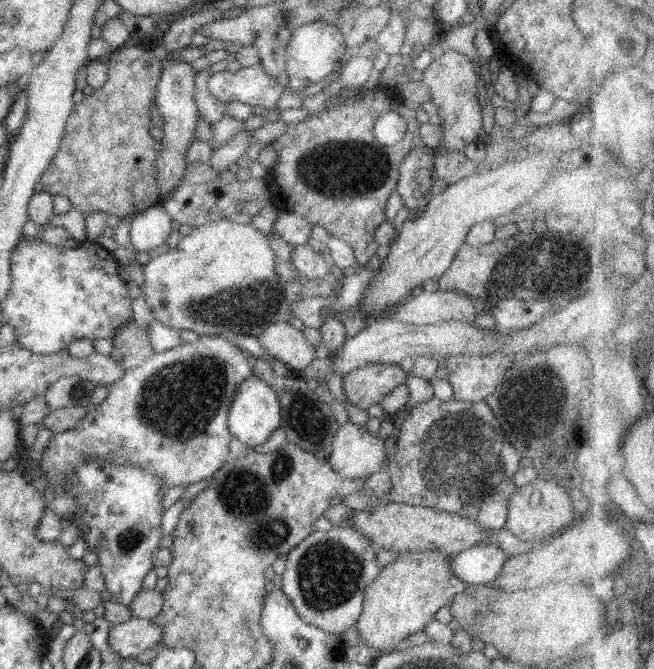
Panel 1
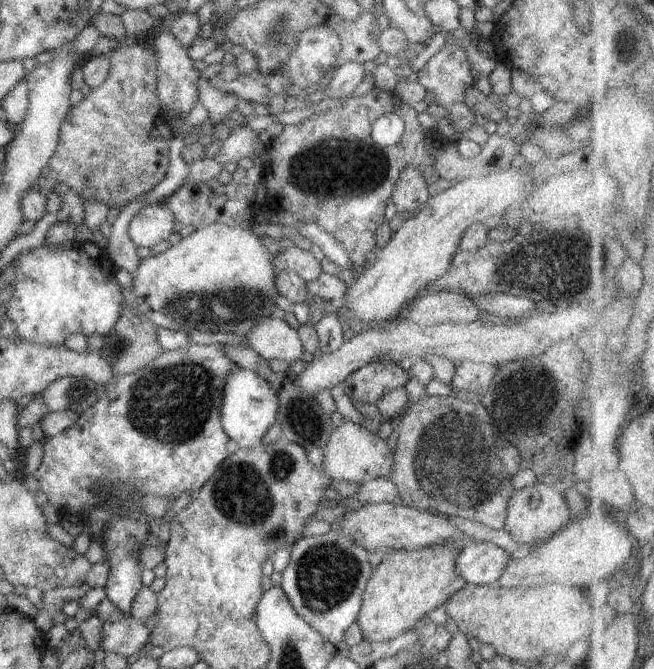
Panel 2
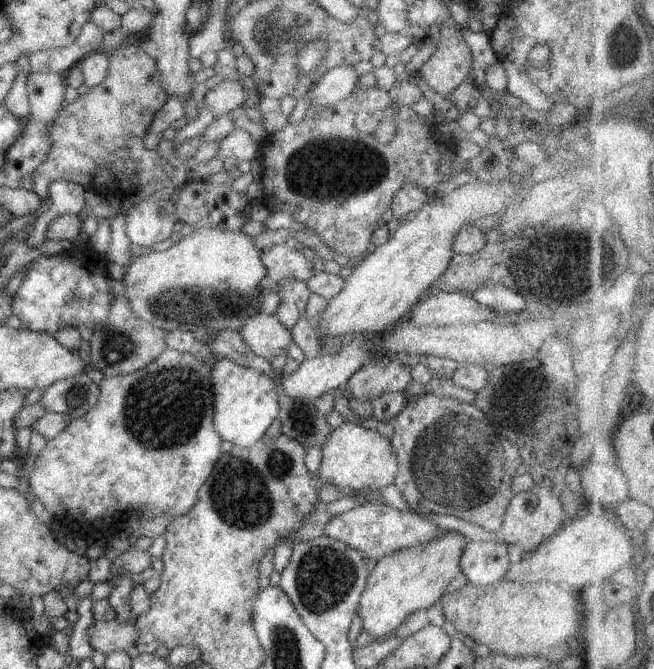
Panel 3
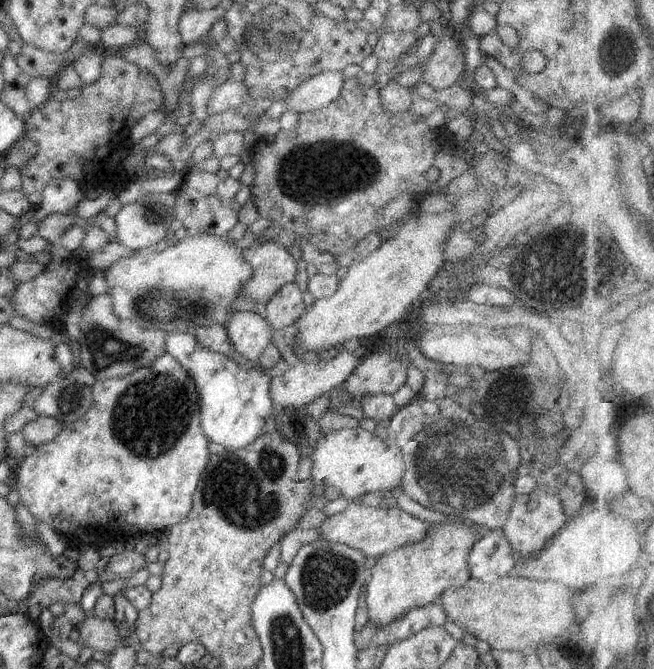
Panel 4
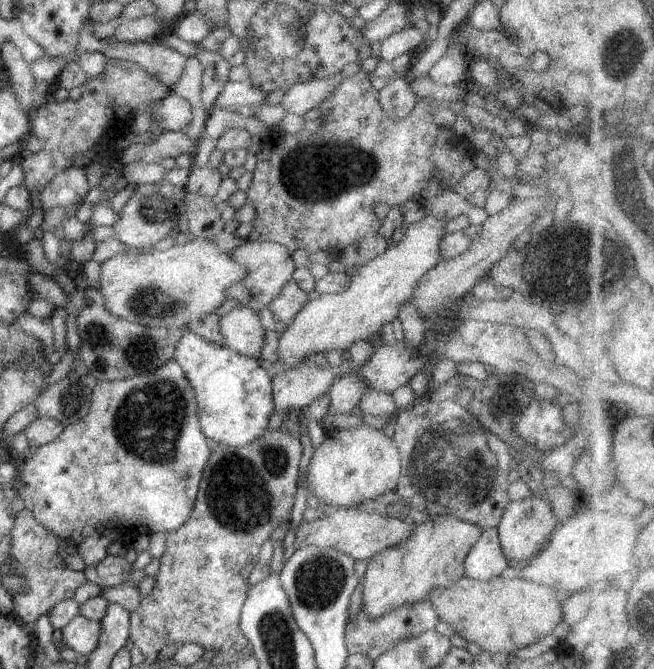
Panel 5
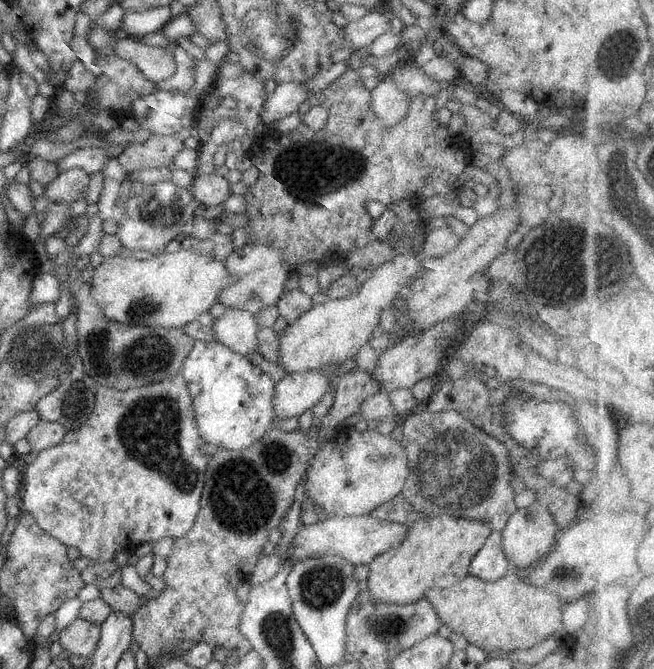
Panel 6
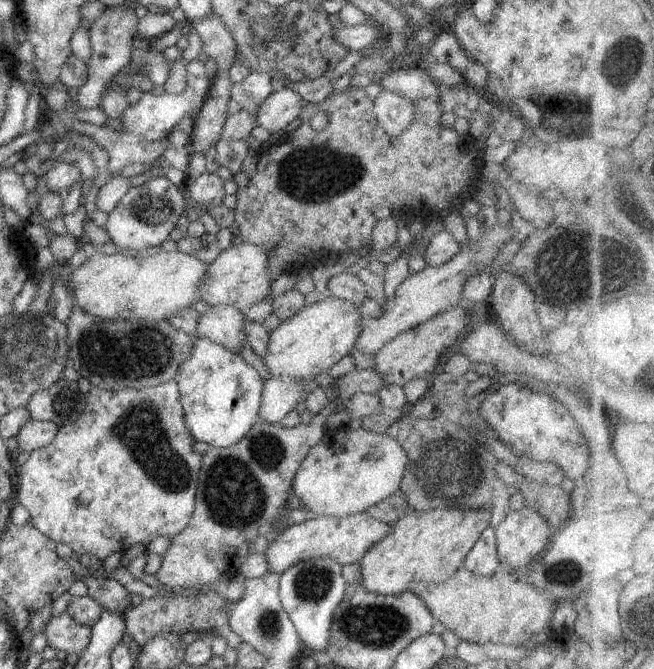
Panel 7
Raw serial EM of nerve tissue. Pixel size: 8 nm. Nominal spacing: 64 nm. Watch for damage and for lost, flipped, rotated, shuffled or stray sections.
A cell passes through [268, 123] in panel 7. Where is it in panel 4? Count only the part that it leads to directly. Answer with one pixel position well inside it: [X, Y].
[320, 90]

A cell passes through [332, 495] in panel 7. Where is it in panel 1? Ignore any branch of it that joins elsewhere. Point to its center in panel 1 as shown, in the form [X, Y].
[356, 454]

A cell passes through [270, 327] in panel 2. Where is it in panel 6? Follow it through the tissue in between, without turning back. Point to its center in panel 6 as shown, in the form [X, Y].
[236, 329]

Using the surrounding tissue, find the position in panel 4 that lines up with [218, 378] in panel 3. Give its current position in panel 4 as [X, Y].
[213, 380]

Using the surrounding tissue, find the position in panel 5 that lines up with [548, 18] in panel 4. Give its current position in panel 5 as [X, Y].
[553, 16]

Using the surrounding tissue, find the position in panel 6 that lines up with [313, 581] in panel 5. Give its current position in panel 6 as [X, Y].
[318, 584]

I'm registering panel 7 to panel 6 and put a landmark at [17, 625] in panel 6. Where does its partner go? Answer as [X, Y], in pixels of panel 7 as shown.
[12, 622]

